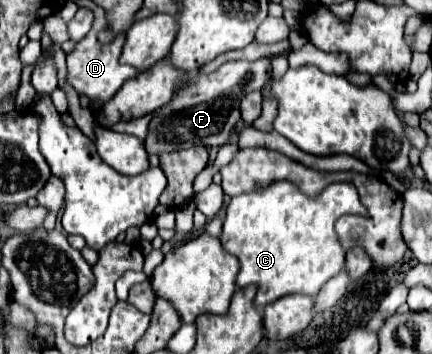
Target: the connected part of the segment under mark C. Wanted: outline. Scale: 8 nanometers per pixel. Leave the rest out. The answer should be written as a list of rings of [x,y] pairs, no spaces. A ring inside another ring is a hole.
[[[273,182],[263,190],[251,192],[251,194],[239,194],[231,198],[227,206],[227,216],[223,222],[223,234],[221,244],[227,252],[235,254],[241,262],[241,272],[237,276],[237,286],[249,286],[257,284],[259,292],[255,296],[255,304],[259,308],[275,302],[281,296],[287,294],[309,294],[315,296],[321,286],[339,274],[345,266],[345,248],[341,246],[341,240],[335,232],[335,222],[343,214],[363,214],[363,204],[359,202],[357,188],[351,182],[339,182],[327,186],[319,196],[309,198],[303,194],[293,182]]]

